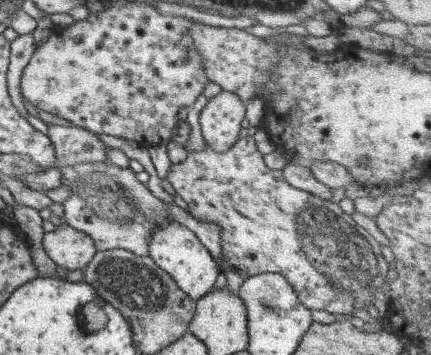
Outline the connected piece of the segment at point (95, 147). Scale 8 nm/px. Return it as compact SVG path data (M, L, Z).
M45 124L46 135L55 152L54 168L105 160L104 152L107 146L104 146L104 143L97 139L93 132L83 131L73 125L63 127L57 124Z

